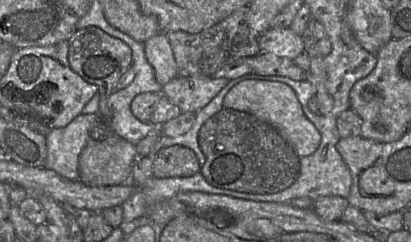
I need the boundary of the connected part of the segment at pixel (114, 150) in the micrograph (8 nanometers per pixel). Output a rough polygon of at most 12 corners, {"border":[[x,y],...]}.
{"border":[[110,130],[79,156],[79,180],[130,182],[136,147]]}

